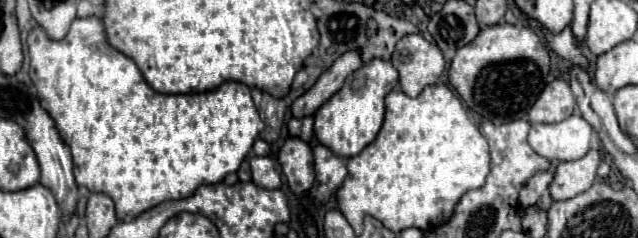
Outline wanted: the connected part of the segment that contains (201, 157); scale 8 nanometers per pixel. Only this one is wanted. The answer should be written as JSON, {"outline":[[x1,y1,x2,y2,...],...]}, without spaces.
{"outline":[[91,16,91,18,75,18,71,24,69,34,63,40,51,40,43,28,35,26,29,32,27,38,27,46,29,46,29,58,31,58,31,70,29,76,37,88,39,94,39,102,41,106,51,114,51,118,57,124,57,130,61,134,61,138,67,142,67,146,71,148,71,156,73,156,73,174,75,174,75,182,79,186,89,188,89,192,103,192,107,196,113,198,115,208,117,208,117,218,121,222,131,222,135,220,139,214,147,212,149,208,167,202,167,200,183,200,189,198,199,186,203,184,219,184,227,174,237,172,241,162,245,160,245,156,249,154,255,138,259,136,259,132,265,128,263,120,259,118,259,112,251,100,251,88,241,84,241,82,225,82,219,88,211,90,211,92,203,92,203,94,159,94,155,92,145,78,141,76,137,64,127,58,125,54,121,54,119,50,115,50,109,42,107,42,107,34,103,28,103,18,101,16]]}

